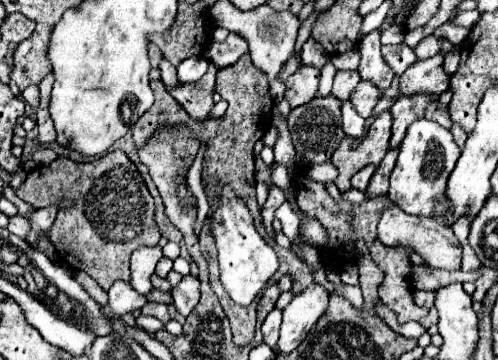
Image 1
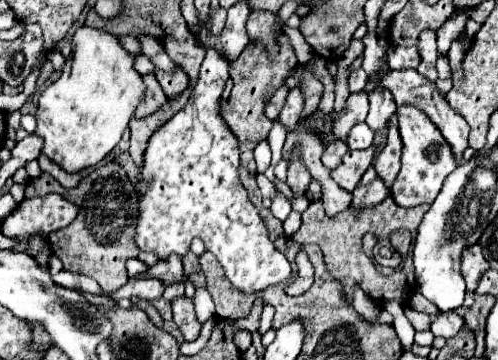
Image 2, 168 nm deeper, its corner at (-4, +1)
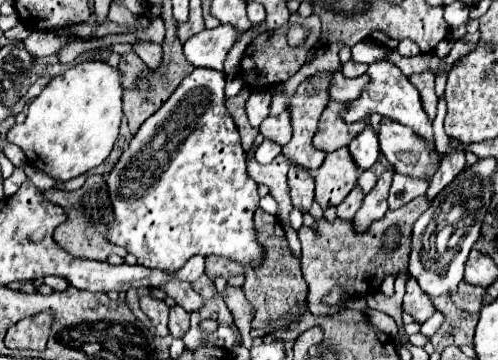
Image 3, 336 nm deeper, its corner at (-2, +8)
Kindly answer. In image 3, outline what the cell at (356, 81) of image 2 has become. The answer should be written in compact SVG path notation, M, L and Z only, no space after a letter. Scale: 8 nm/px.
M350 60L350 62L346 62L346 64L342 66L342 74L344 74L346 78L356 78L356 76L364 74L366 70L368 70L368 64L358 64L358 62L354 62L354 60Z

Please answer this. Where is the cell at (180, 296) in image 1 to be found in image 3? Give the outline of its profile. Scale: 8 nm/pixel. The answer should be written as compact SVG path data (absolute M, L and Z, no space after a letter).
M172 306L170 308L170 322L168 322L168 328L170 328L170 334L174 338L182 338L188 328L190 328L190 314L182 308L182 306Z

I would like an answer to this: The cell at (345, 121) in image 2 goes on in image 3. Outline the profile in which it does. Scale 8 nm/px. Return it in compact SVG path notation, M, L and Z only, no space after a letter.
M330 102L326 106L326 110L322 112L322 118L318 122L318 132L314 134L314 140L312 144L320 150L326 150L326 152L334 152L342 146L348 146L350 140L362 132L362 128L366 126L368 118L362 118L354 124L348 124L344 122L342 118L342 110L348 106L350 102Z

